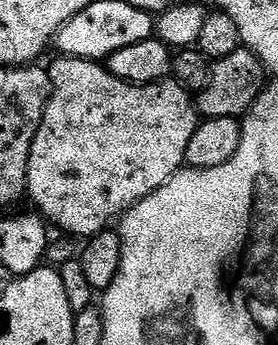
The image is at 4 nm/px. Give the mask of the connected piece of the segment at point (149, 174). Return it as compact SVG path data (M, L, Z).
M60 56L57 59L53 66L47 67L48 75L52 81L52 95L46 104L46 112L42 116L38 136L34 136L34 144L30 148L26 194L29 199L32 197L33 204L37 206L33 207L53 227L56 225L58 229L65 230L68 234L77 234L80 240L87 240L94 237L95 234L101 234L103 230L109 229L113 223L124 217L130 207L141 202L146 196L150 196L158 188L162 188L162 184L166 184L166 180L173 178L182 169L185 165L186 148L190 145L190 136L194 136L198 125L198 111L194 105L193 95L175 80L135 86L133 82L124 82L118 76L114 76L109 72L107 65L91 58Z

